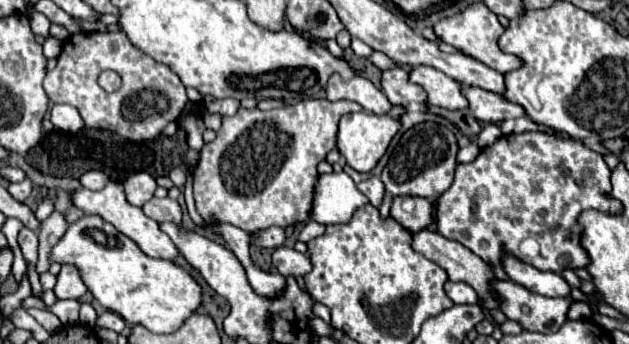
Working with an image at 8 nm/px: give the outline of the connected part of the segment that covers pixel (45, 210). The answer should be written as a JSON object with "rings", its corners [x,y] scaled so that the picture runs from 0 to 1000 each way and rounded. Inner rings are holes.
{"rings":[[[81,555],[81,567],[78,567],[78,578],[72,578],[68,584],[68,596],[62,596],[62,608],[56,613],[56,631],[62,637],[62,642],[68,642],[68,637],[75,637],[81,619],[84,619],[84,596],[87,596],[87,561]]]}

